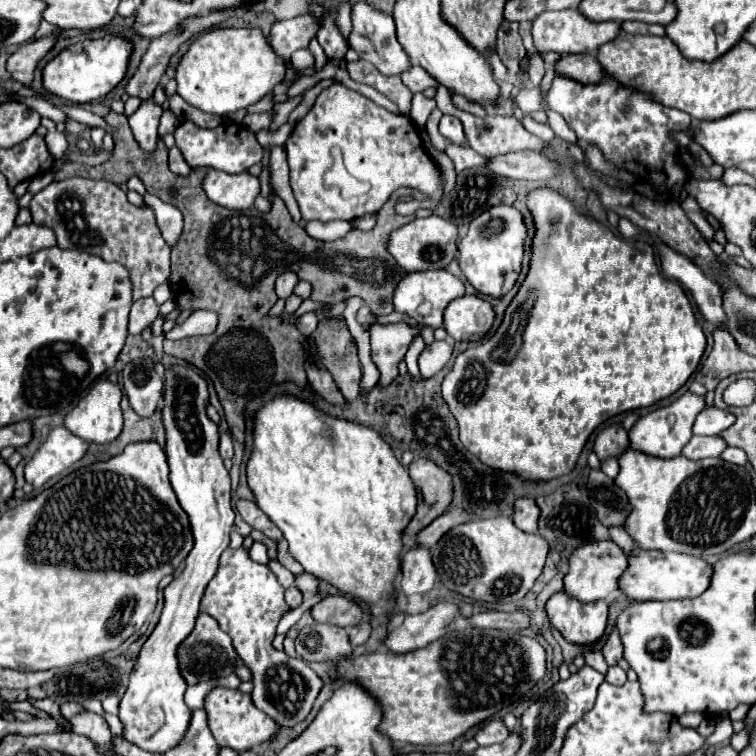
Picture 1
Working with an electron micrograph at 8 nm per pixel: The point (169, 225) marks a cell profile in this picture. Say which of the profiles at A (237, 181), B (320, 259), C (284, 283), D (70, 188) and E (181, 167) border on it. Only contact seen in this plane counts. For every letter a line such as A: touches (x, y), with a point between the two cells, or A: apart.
A: apart
B: touches (175, 207)
C: apart
D: touches (157, 225)
E: apart

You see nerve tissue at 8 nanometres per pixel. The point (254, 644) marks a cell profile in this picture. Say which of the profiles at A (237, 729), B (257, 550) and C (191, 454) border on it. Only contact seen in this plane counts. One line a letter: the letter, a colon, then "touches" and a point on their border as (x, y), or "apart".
A: touches (264, 711)
B: touches (255, 561)
C: touches (210, 581)

